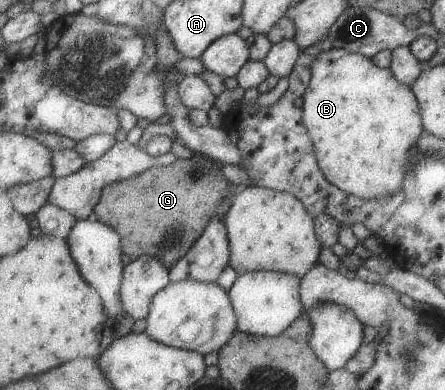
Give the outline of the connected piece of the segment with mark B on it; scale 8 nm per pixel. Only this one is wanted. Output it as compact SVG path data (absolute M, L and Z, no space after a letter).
M325 47L313 57L310 80L302 95L302 122L321 173L341 191L364 200L396 194L407 173L407 149L424 132L418 103L410 87L398 82L389 68L378 68L370 58L341 48Z

